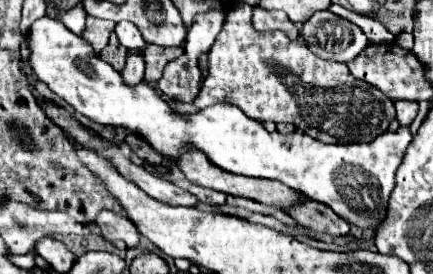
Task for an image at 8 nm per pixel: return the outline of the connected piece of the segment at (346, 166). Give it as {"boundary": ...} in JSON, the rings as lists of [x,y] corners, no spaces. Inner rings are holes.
{"boundary":[[[46,16],[30,30],[30,50],[34,74],[78,114],[92,122],[122,126],[138,134],[170,162],[178,162],[184,148],[196,148],[224,172],[278,180],[310,200],[330,206],[340,218],[364,230],[374,230],[386,216],[394,174],[412,142],[410,128],[400,126],[396,132],[384,132],[372,142],[322,144],[304,132],[268,132],[234,104],[214,104],[194,114],[180,114],[158,88],[146,82],[136,86],[124,84],[122,74],[96,58],[92,46],[84,38],[72,34],[62,22]]]}

